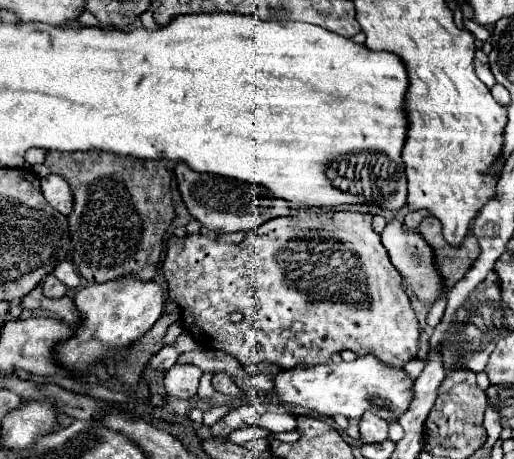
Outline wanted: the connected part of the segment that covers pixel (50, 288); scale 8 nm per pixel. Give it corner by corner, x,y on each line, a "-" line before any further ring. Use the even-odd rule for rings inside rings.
54,275
44,277
42,289
44,289
44,295
46,295
46,297
52,297
52,299
64,297
64,293
66,293
66,285
64,285
64,283
60,283

